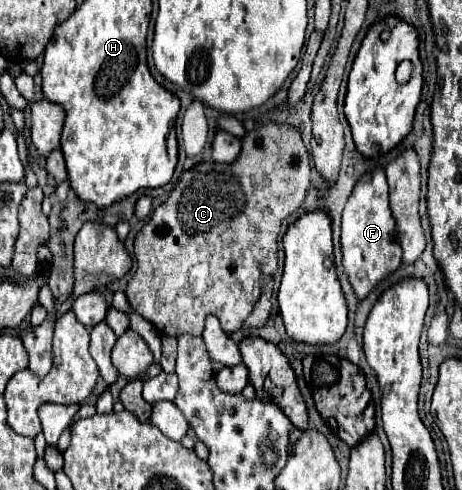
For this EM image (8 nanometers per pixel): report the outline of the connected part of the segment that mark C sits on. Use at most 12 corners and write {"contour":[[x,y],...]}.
{"contour":[[264,124],[184,172],[134,240],[134,312],[224,332],[300,210],[300,132]]}

